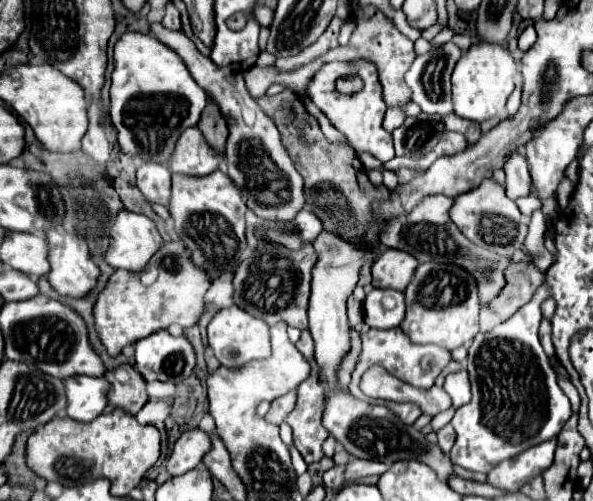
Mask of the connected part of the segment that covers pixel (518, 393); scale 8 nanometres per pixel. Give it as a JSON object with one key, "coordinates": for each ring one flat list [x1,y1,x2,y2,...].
{"coordinates":[[541,284,539,290,535,292,535,296,531,298,531,302,521,306,509,320,501,322,491,332,477,334,473,338,473,344,469,348,469,380,471,380,473,398,469,404,457,408,457,414,451,420,451,424,457,432,457,440,449,452,453,464,457,464,465,470,471,470,471,472,487,474,499,462,509,460,539,442,555,438,559,434,559,430,563,428,563,424,569,420,571,404,569,404,567,396,563,394,563,390,557,386,555,372,549,364,547,354,541,348,539,336,537,336,539,322,541,322,539,306,549,296,551,296,549,288,545,284]]}

